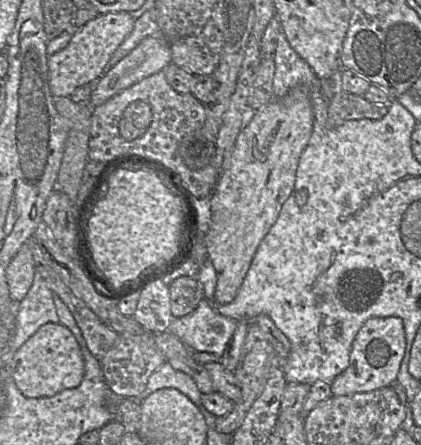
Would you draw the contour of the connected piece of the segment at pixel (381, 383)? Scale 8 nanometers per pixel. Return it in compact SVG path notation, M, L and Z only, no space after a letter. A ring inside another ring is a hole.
M401 318L368 319L352 343L348 367L331 382L331 396L352 395L391 386L396 381L405 347L405 330Z

